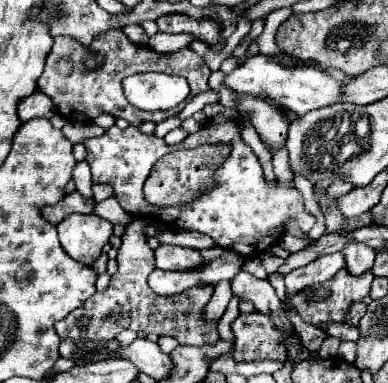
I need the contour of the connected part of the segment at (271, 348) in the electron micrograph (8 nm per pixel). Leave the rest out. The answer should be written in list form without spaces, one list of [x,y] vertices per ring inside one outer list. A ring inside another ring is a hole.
[[[240,314],[232,324],[236,344],[232,350],[232,358],[238,362],[258,362],[258,360],[278,360],[286,362],[286,346],[282,338],[296,336],[286,334],[274,326],[274,322],[262,314]]]

